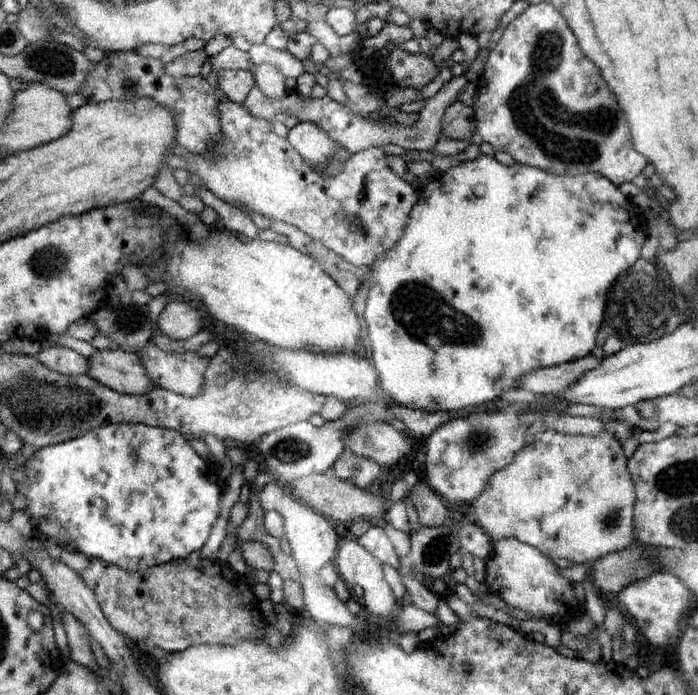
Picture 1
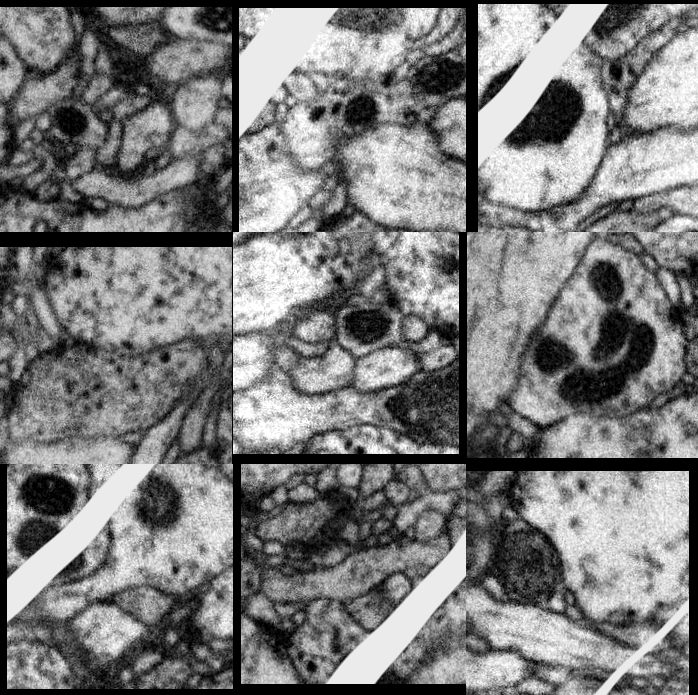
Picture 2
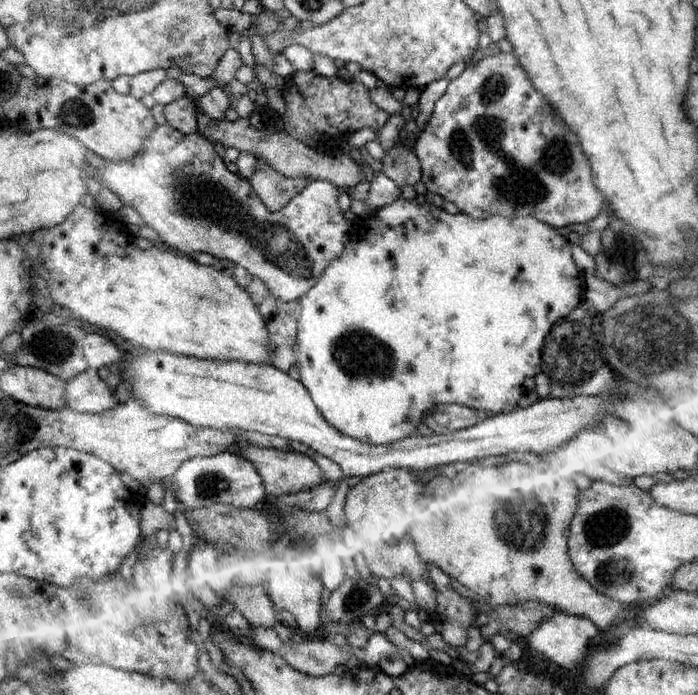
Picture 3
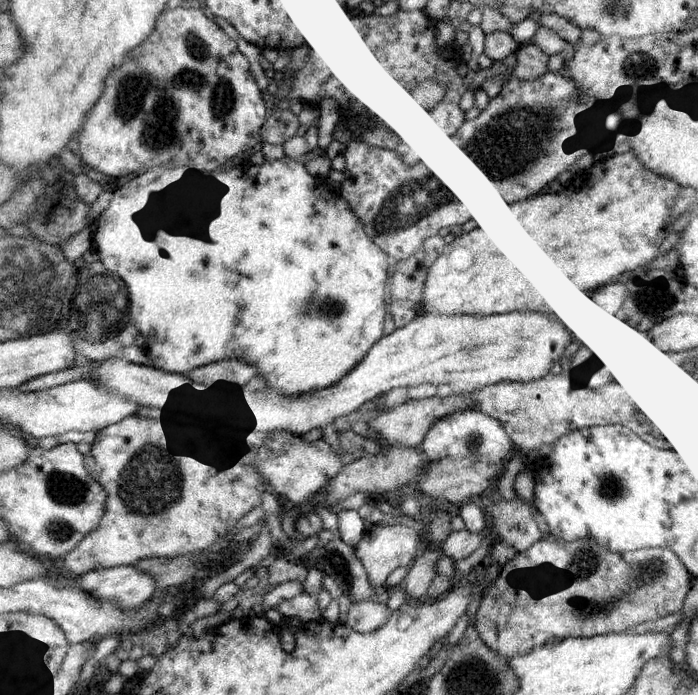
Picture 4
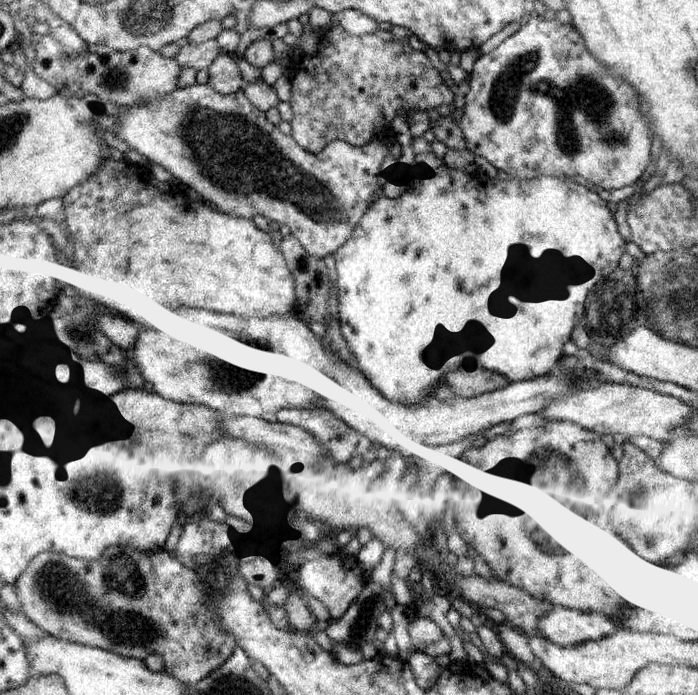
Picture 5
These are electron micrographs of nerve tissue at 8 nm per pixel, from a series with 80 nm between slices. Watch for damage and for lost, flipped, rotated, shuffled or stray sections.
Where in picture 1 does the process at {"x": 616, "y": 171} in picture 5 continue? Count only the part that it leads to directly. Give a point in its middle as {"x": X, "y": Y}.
{"x": 541, "y": 100}

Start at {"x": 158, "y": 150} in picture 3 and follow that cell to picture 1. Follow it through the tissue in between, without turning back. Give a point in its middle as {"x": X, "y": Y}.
{"x": 361, "y": 214}

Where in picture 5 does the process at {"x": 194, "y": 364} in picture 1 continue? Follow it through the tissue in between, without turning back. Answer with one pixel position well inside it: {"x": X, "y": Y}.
{"x": 101, "y": 380}

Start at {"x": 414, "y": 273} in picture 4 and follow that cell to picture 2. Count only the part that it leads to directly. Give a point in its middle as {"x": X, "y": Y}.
{"x": 618, "y": 76}

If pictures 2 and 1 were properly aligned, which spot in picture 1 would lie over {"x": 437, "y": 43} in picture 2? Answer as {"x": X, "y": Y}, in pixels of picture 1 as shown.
{"x": 47, "y": 28}

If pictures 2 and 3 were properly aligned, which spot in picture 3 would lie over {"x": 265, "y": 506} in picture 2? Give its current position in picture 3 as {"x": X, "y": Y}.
{"x": 382, "y": 86}

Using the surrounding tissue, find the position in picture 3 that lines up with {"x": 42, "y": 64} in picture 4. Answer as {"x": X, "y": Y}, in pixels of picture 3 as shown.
{"x": 647, "y": 122}

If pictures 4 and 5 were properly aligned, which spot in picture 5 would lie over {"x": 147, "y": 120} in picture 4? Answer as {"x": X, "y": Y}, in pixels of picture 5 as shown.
{"x": 581, "y": 133}

